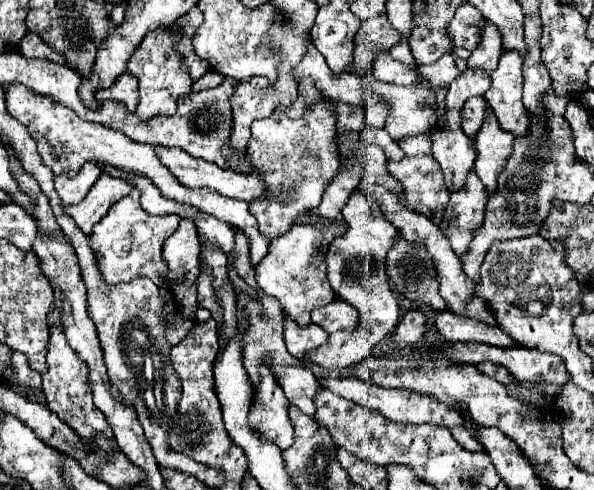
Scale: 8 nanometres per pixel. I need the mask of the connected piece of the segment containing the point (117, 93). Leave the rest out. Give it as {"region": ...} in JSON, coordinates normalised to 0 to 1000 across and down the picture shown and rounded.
{"region":[[[207,149],[197,157],[197,165],[187,178],[173,178],[160,186],[160,202],[177,206],[210,206],[210,214],[217,214],[217,222],[231,218],[231,190],[234,190],[234,169],[231,157],[221,149]]]}

